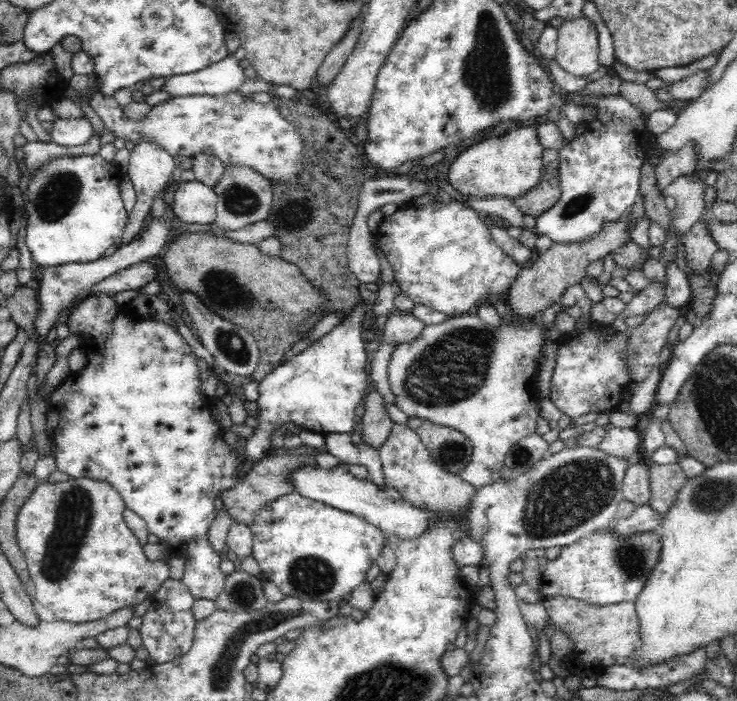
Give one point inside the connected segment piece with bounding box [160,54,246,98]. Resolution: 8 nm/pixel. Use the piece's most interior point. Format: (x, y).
(225, 76)

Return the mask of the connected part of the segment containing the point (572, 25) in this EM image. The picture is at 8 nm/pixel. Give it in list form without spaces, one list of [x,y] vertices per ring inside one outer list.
[[[584,16],[574,22],[564,22],[562,28],[558,28],[556,62],[564,74],[572,74],[584,80],[598,72],[598,34]]]

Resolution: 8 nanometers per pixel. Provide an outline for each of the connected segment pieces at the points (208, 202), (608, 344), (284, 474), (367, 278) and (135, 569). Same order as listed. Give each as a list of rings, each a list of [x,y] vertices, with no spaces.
[[[184,182],[174,192],[174,214],[188,224],[210,224],[216,218],[218,196],[200,182]]]
[[[582,316],[574,322],[576,328],[558,340],[554,358],[554,372],[550,378],[550,402],[568,418],[578,418],[590,412],[616,412],[622,396],[632,384],[628,366],[624,364],[624,350],[630,348],[630,332],[614,332],[612,326],[586,322]]]
[[[276,452],[276,454],[266,456],[260,464],[254,466],[254,470],[246,478],[242,478],[234,488],[230,488],[222,494],[224,512],[228,512],[228,516],[232,516],[234,524],[246,524],[250,528],[262,508],[266,508],[274,500],[280,500],[280,496],[288,496],[294,492],[294,488],[290,484],[290,474],[296,468],[304,468],[308,464],[316,466],[312,456],[300,456],[298,458],[298,456],[290,456],[290,452]]]
[[[398,176],[398,178],[378,178],[378,180],[366,180],[364,188],[360,192],[358,198],[358,212],[350,230],[350,242],[348,242],[348,266],[352,270],[352,274],[360,280],[360,284],[368,284],[368,282],[376,282],[380,272],[380,258],[376,254],[376,236],[366,228],[366,220],[372,212],[376,212],[380,206],[384,204],[396,204],[398,208],[404,208],[406,204],[410,204],[412,200],[418,200],[422,196],[430,196],[432,190],[426,182],[418,182],[410,176]]]
[[[74,478],[72,482],[66,482],[66,484],[38,484],[36,490],[32,492],[32,496],[28,496],[28,500],[24,502],[24,506],[20,508],[20,514],[18,514],[18,544],[22,548],[22,554],[28,562],[28,570],[30,570],[30,578],[36,586],[36,600],[52,610],[60,620],[68,620],[68,622],[74,622],[74,624],[88,624],[92,620],[104,620],[108,614],[112,612],[120,612],[120,608],[132,608],[136,604],[140,604],[148,594],[156,592],[156,588],[160,588],[160,584],[164,584],[164,580],[168,580],[168,576],[172,578],[172,572],[170,572],[170,562],[156,562],[156,566],[152,566],[152,562],[144,556],[144,548],[138,544],[138,538],[134,538],[134,534],[128,530],[128,526],[124,524],[122,520],[122,512],[124,512],[124,500],[120,498],[120,494],[106,482],[102,480],[92,480],[92,478]]]

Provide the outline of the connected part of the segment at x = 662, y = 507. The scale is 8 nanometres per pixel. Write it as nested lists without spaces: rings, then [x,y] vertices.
[[[650,464],[650,502],[648,506],[658,514],[658,516],[666,516],[668,510],[672,508],[672,504],[678,498],[680,488],[686,484],[688,476],[682,470],[682,466],[676,464]]]

